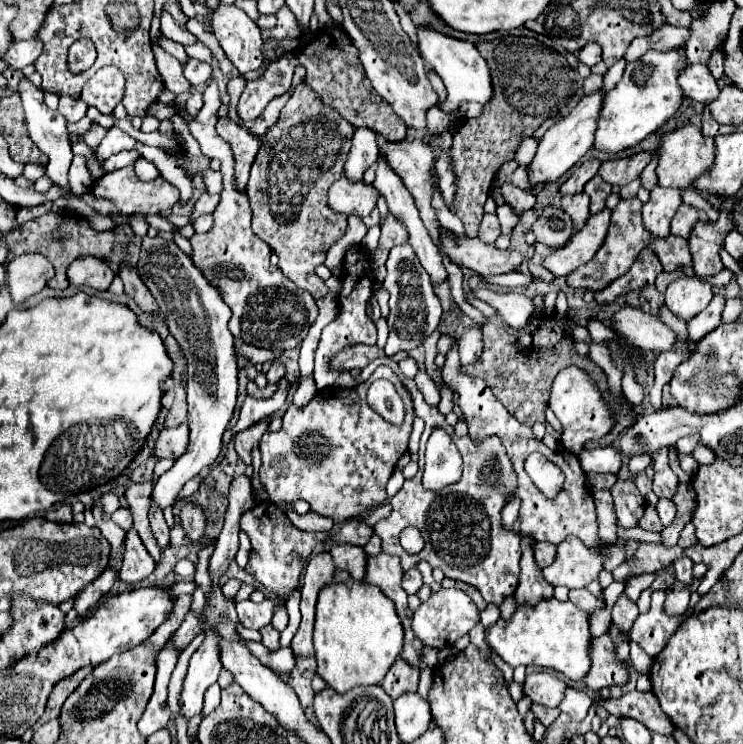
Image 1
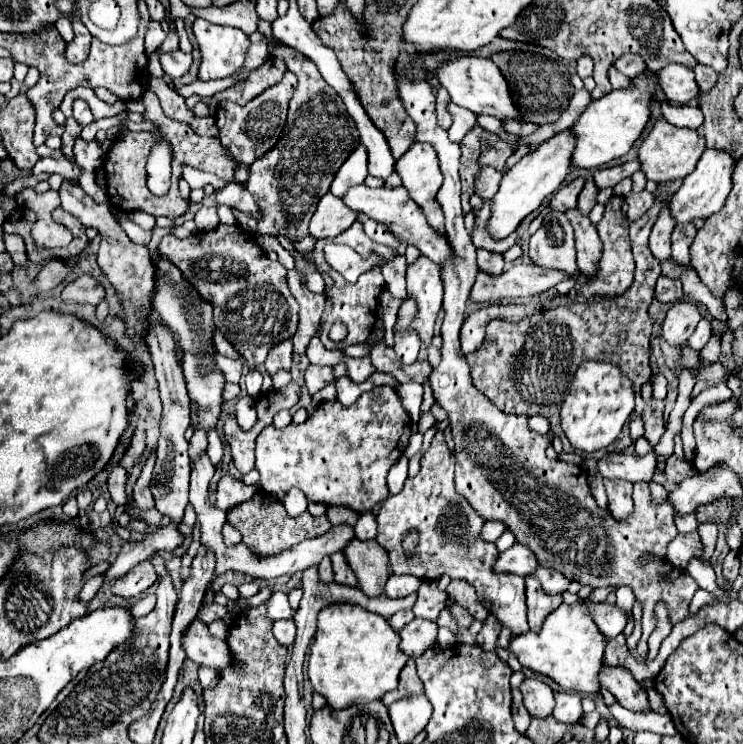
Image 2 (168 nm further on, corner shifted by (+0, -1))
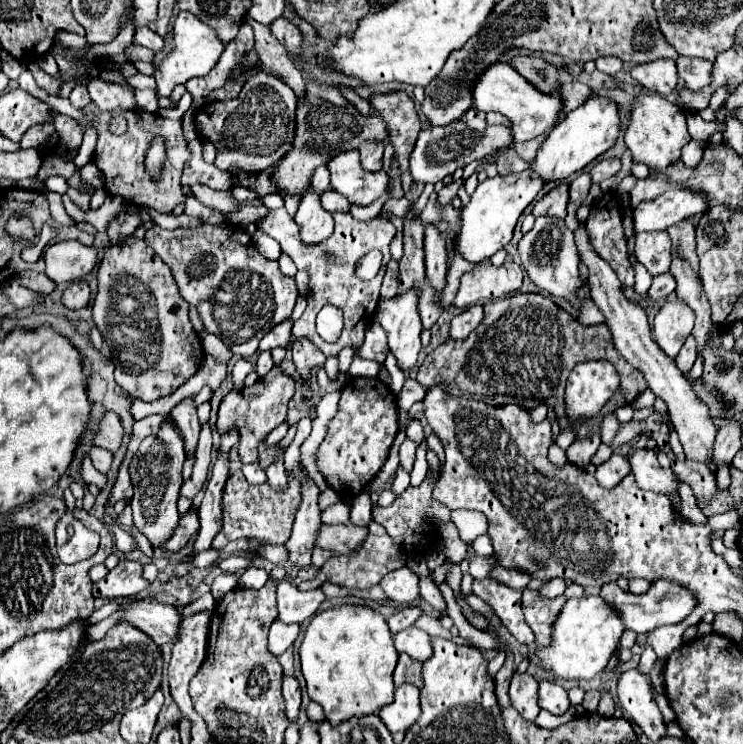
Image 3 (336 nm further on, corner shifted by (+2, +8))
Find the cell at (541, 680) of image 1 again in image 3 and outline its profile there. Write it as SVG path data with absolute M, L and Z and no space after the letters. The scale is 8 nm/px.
M514 673L510 683L510 703L528 721L534 721L536 715L540 713L536 693L538 693L538 683L532 675Z

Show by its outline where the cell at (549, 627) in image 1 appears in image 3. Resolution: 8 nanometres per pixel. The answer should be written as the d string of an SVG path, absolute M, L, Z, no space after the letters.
M588 595L582 599L568 599L558 621L554 623L552 645L538 651L544 669L566 679L592 679L598 675L614 655L624 633L620 613L608 605L600 595Z

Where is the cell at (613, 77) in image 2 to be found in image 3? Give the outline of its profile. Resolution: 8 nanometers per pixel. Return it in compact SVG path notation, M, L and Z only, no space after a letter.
M686 113L686 117L688 117L688 133L690 133L690 137L696 141L702 141L702 143L706 143L708 139L710 139L710 135L712 133L716 133L716 131L720 131L720 133L724 133L726 131L726 125L722 125L722 123L708 123L708 121L704 121L698 113Z

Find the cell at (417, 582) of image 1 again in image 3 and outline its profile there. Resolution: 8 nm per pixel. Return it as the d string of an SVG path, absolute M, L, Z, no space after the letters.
M406 567L390 571L380 581L380 587L392 601L400 605L410 605L414 599L418 599L418 577L414 577L414 573L410 573Z

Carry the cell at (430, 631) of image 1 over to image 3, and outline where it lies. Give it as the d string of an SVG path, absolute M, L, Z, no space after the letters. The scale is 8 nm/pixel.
M408 627L406 631L400 631L398 635L394 635L394 645L398 653L406 653L414 661L420 661L420 663L432 657L430 635L420 631L418 627Z

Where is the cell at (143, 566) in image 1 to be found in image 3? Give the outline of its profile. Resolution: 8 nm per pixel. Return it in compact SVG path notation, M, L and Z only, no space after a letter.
M122 559L104 579L94 583L92 591L96 599L122 601L140 591L144 591L150 583L142 577L142 563Z

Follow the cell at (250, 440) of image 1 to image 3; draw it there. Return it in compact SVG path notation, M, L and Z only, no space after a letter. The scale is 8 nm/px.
M274 367L266 377L260 377L252 387L244 387L240 391L230 391L218 409L218 431L220 435L228 433L232 425L240 429L240 459L242 463L258 463L258 445L262 437L266 437L272 429L276 429L288 411L288 401L294 393L294 379Z

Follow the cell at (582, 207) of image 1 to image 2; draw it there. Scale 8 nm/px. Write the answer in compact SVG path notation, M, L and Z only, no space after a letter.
M578 208L566 210L566 216L574 228L574 240L576 240L576 252L578 252L578 268L584 276L592 276L596 272L598 260L600 260L600 238L596 226L590 222L588 216L582 216Z

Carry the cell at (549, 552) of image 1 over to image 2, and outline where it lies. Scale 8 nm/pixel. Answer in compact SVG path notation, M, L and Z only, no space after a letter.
M514 544L512 548L508 548L506 552L502 552L494 564L496 572L514 572L520 576L532 574L538 568L538 560L534 558L534 552L528 546L522 544Z

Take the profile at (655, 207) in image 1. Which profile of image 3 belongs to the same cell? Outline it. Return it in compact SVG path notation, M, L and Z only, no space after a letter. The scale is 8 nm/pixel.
M638 233L634 243L636 259L648 269L652 277L662 275L670 267L670 237L662 233Z

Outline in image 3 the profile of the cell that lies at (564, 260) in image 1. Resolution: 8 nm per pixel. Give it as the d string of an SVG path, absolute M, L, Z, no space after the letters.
M504 263L502 267L476 265L460 279L460 289L454 299L456 309L466 309L476 303L494 301L520 289L524 273L516 263Z

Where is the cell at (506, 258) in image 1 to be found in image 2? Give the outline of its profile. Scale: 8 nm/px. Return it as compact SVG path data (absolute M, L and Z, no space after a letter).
M364 184L360 186L354 186L352 190L348 190L348 194L344 194L342 198L352 210L358 210L362 214L366 214L368 218L376 220L376 222L382 222L388 226L388 230L392 232L392 236L400 242L400 244L406 244L406 246L416 246L424 256L428 256L432 262L436 264L444 264L444 262L452 262L454 260L454 250L448 242L448 236L444 232L438 232L434 230L422 208L408 196L408 190L404 186L400 188L392 188L392 190L386 190L386 188L368 188Z

